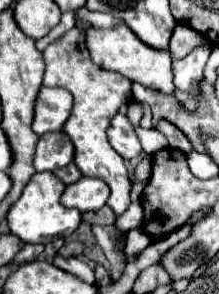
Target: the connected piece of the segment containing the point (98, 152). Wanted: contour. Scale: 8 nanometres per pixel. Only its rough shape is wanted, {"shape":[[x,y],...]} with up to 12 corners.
{"shape":[[80,29],[44,49],[44,85],[74,97],[64,129],[84,177],[130,205],[124,159],[106,127],[130,81],[92,63]]}

